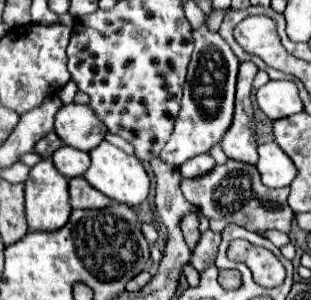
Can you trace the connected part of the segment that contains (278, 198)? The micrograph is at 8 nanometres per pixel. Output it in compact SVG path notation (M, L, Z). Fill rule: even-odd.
M229 160L223 166L217 166L211 176L199 176L199 180L183 180L181 182L183 196L199 208L199 212L209 218L211 230L223 232L227 224L237 224L247 230L253 230L257 234L263 234L265 230L281 230L289 232L291 222L295 218L293 210L287 204L289 188L267 188L261 184L259 172L255 166L239 164L235 160Z

